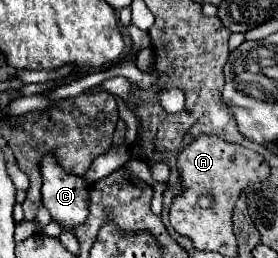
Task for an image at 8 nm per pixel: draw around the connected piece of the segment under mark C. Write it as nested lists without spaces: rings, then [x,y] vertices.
[[[54,157],[42,161],[42,203],[64,231],[74,233],[88,215],[88,185],[82,177],[66,173]]]

